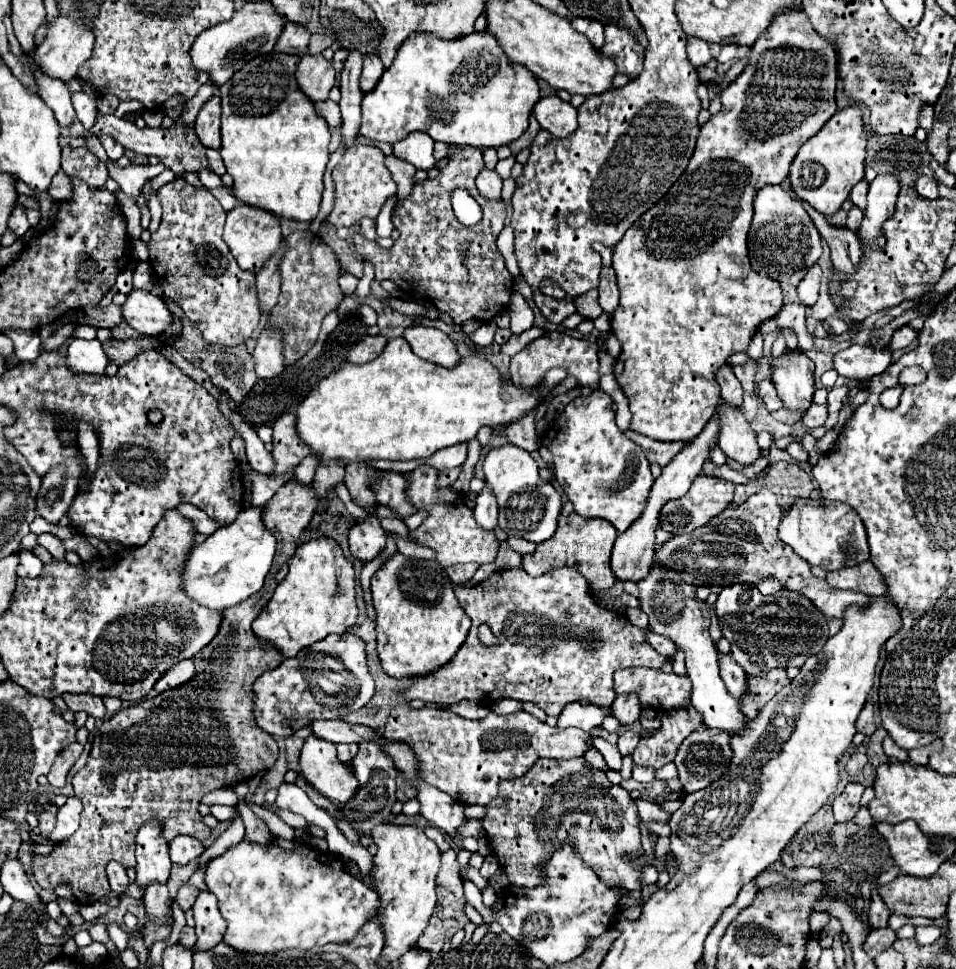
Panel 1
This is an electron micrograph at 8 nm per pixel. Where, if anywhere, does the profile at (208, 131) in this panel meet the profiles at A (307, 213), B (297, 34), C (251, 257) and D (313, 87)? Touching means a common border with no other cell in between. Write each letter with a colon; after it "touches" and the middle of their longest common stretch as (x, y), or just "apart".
A: touches (220, 122)
B: apart
C: apart
D: apart

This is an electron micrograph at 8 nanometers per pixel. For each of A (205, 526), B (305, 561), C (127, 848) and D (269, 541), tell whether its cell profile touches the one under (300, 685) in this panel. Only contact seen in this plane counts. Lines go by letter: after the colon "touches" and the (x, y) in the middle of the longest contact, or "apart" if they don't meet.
A: apart
B: touches (314, 643)
C: touches (255, 698)
D: apart

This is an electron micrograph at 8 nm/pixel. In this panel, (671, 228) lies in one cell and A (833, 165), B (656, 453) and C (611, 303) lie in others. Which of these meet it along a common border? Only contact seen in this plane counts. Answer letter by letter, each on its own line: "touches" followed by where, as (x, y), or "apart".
A: touches (804, 141)
B: touches (655, 439)
C: touches (617, 287)

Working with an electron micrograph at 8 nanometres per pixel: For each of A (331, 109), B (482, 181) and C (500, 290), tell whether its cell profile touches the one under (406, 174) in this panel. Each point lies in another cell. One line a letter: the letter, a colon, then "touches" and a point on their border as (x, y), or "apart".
A: apart
B: apart
C: touches (408, 193)

